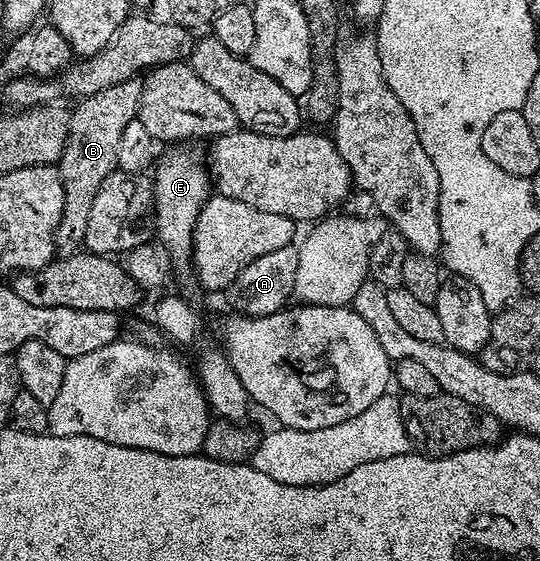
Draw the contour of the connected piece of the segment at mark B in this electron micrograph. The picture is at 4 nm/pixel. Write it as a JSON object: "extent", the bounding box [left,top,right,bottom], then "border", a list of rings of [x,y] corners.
{"extent":[55,78,143,257],"border":[[[139,78],[110,84],[105,90],[97,90],[97,94],[82,97],[78,101],[79,109],[71,112],[67,146],[57,163],[65,190],[65,206],[55,231],[55,247],[60,257],[73,256],[80,251],[97,190],[101,190],[101,182],[105,182],[105,178],[119,167],[117,142],[121,142],[125,126],[139,115],[142,89],[143,82]]]}

